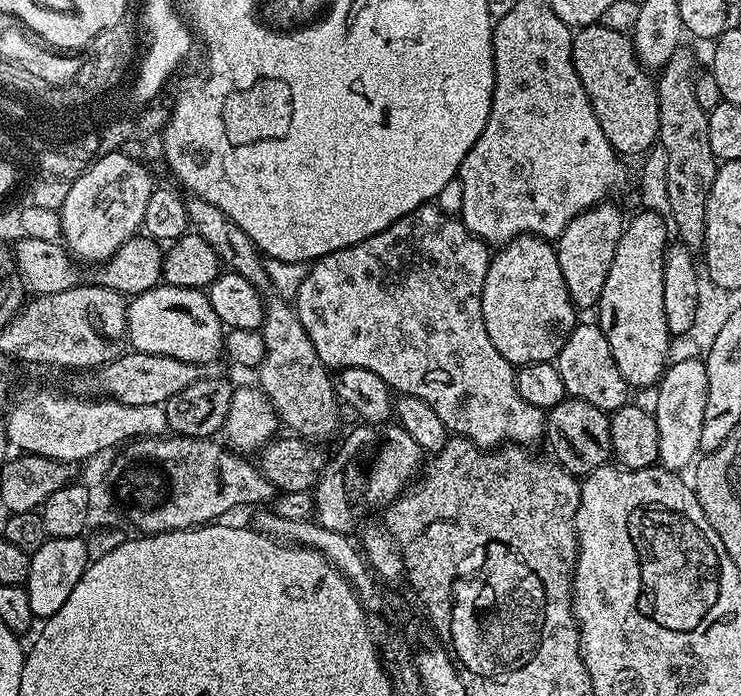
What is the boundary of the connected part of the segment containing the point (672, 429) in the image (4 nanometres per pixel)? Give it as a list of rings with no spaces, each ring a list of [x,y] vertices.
[[[704,360],[669,363],[657,387],[658,408],[655,414],[658,422],[659,463],[669,470],[684,470],[697,459],[702,438],[702,414],[706,414],[708,379]]]

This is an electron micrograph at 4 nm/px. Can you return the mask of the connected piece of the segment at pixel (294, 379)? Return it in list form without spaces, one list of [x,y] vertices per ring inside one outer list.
[[[195,198],[185,199],[184,204],[189,225],[194,229],[195,235],[210,242],[221,261],[231,271],[242,274],[242,278],[246,278],[246,282],[250,282],[250,286],[254,286],[254,290],[258,290],[264,300],[262,333],[265,356],[258,367],[258,387],[272,403],[281,425],[292,431],[289,433],[309,442],[325,442],[324,440],[330,439],[336,428],[336,404],[338,405],[333,377],[318,358],[314,342],[310,342],[310,334],[302,330],[302,322],[295,307],[280,297],[278,290],[274,290],[274,282],[270,282],[270,274],[266,274],[265,257],[254,246],[254,242],[246,238],[243,230],[229,216],[222,214],[222,210],[218,210],[218,206]]]

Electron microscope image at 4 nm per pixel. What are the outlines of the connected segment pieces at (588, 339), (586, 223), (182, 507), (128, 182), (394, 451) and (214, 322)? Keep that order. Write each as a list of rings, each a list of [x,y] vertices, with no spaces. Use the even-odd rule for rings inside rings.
[[[577,323],[566,338],[562,350],[556,355],[554,363],[558,374],[562,374],[565,393],[571,399],[590,402],[590,406],[598,406],[598,410],[609,414],[617,412],[623,404],[629,403],[628,383],[618,370],[618,362],[614,362],[614,354],[610,354],[610,342],[606,334],[602,334],[599,323]]]
[[[601,202],[573,218],[555,241],[558,266],[562,266],[566,290],[577,309],[595,309],[599,305],[602,286],[606,286],[606,274],[610,274],[610,265],[614,263],[614,250],[618,250],[625,223],[626,216],[612,202]]]
[[[175,434],[146,436],[125,443],[115,453],[116,461],[108,476],[137,533],[176,532],[179,528],[203,526],[227,517],[224,515],[239,504],[271,505],[274,489],[259,467],[216,442],[212,438],[195,440]]]
[[[119,150],[93,161],[87,171],[69,183],[66,202],[61,206],[59,213],[63,243],[77,261],[85,260],[93,266],[99,265],[141,231],[144,223],[144,210],[154,189],[152,176],[144,167],[141,161],[126,158],[123,151]]]
[[[364,422],[359,426],[361,428],[354,429],[341,442],[336,457],[325,463],[324,472],[314,489],[314,519],[326,530],[351,533],[351,528],[359,522],[360,515],[367,508],[387,508],[421,475],[426,460],[418,442],[414,442],[414,438],[410,438],[399,424]]]
[[[163,282],[142,294],[131,297],[128,306],[127,343],[133,352],[162,354],[166,358],[178,358],[207,366],[211,360],[221,359],[224,352],[226,329],[214,314],[207,295],[199,288],[179,288]]]

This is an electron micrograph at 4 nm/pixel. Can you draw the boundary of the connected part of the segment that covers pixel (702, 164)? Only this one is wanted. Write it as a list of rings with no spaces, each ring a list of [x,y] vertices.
[[[681,50],[676,52],[670,58],[670,62],[659,71],[658,79],[655,81],[660,119],[658,144],[665,147],[667,153],[666,185],[670,196],[668,216],[674,225],[675,235],[676,232],[680,235],[677,236],[679,243],[693,250],[704,247],[706,202],[710,198],[710,186],[714,186],[718,167],[714,150],[710,150],[708,112],[701,107],[695,94],[697,77],[695,58],[687,50]]]

